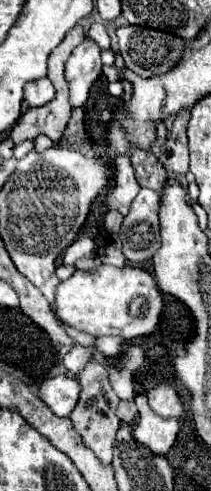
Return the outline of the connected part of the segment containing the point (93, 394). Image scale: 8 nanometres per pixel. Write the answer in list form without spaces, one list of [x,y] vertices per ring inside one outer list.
[[[88,362],[86,368],[76,376],[82,392],[80,392],[80,400],[74,408],[74,412],[70,414],[70,420],[76,428],[76,432],[82,436],[84,444],[96,454],[96,458],[104,464],[112,462],[112,446],[114,446],[114,436],[116,430],[120,426],[120,420],[116,416],[116,406],[118,406],[118,396],[114,394],[110,382],[108,382],[108,372],[102,364],[98,362]]]

